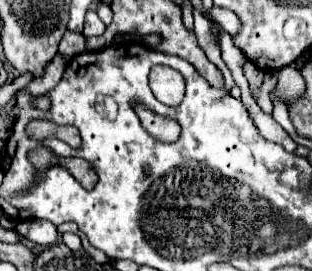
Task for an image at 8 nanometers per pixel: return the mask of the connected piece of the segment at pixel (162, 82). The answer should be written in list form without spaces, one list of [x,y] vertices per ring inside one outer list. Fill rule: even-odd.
[[[154,66],[150,72],[150,88],[166,106],[178,106],[184,98],[184,76],[170,66]]]

